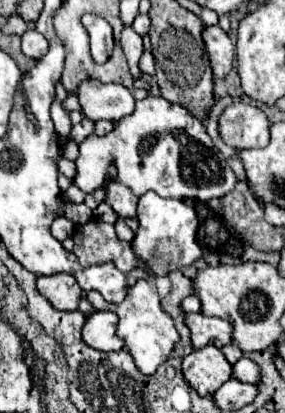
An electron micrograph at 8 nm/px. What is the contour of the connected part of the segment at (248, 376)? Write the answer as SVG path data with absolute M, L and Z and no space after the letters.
M242 357L234 367L232 367L232 377L242 381L242 383L258 383L258 367L250 359Z

